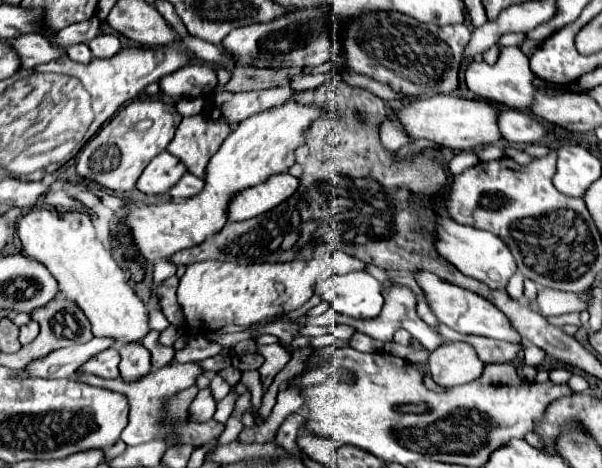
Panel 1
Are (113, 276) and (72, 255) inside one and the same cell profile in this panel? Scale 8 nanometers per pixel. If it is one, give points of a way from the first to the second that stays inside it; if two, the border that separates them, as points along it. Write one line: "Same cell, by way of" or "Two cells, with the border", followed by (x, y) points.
Same cell, by way of (87, 267)

